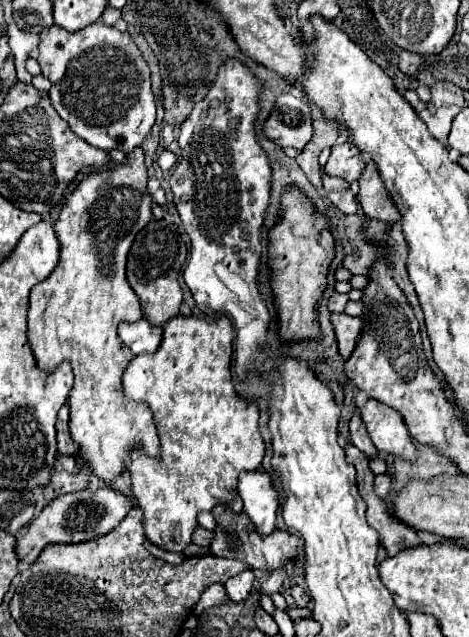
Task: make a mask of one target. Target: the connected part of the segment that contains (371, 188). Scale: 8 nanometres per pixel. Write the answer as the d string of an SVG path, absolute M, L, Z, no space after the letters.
M373 161L367 163L367 167L359 179L359 187L361 187L359 201L361 201L365 217L379 219L379 221L385 221L391 225L401 221L401 213L399 213L395 201L391 199L385 183L381 179L381 173L377 171Z

